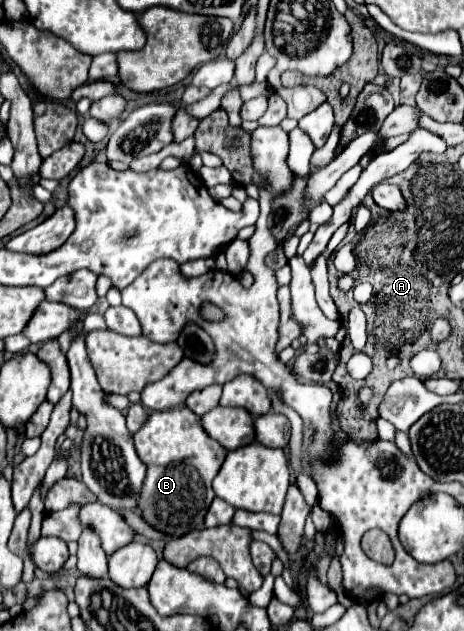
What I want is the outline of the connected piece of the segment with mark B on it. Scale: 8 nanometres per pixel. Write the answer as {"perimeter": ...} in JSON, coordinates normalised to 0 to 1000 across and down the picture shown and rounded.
{"perimeter":[[[403,643],[330,653],[308,678],[287,688],[287,700],[304,732],[317,739],[295,802],[304,821],[360,853],[386,853],[412,840],[438,837],[442,815],[463,789],[455,764],[489,716],[433,681],[429,659]]]}

